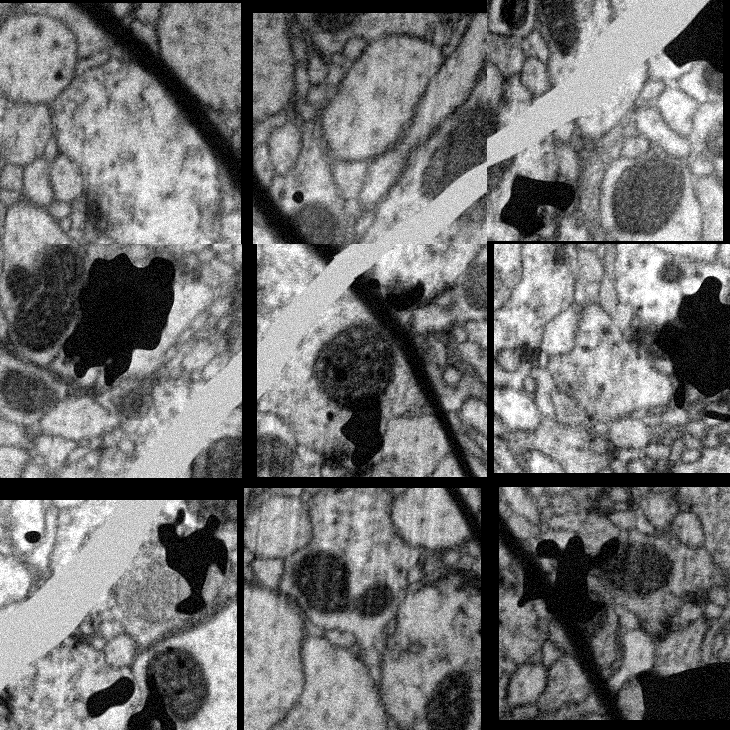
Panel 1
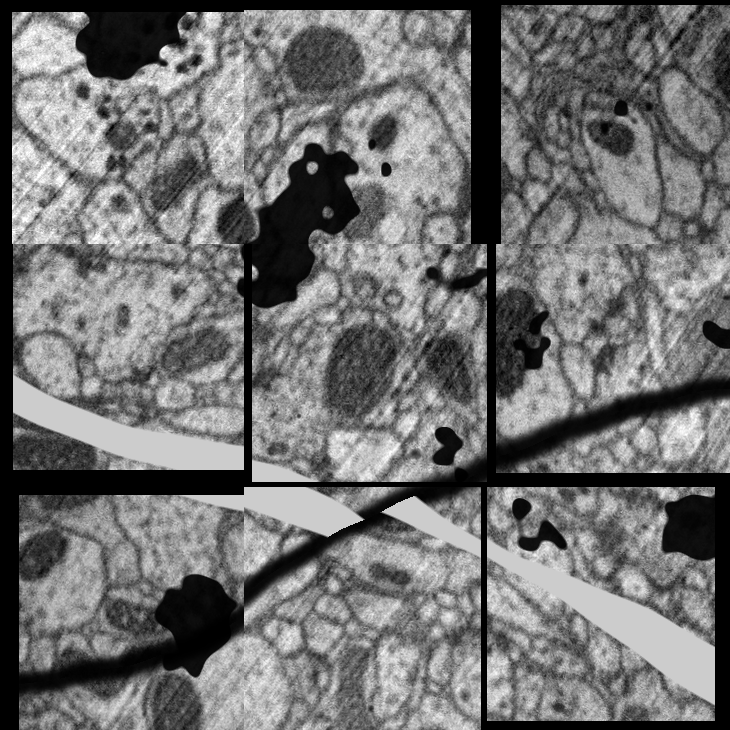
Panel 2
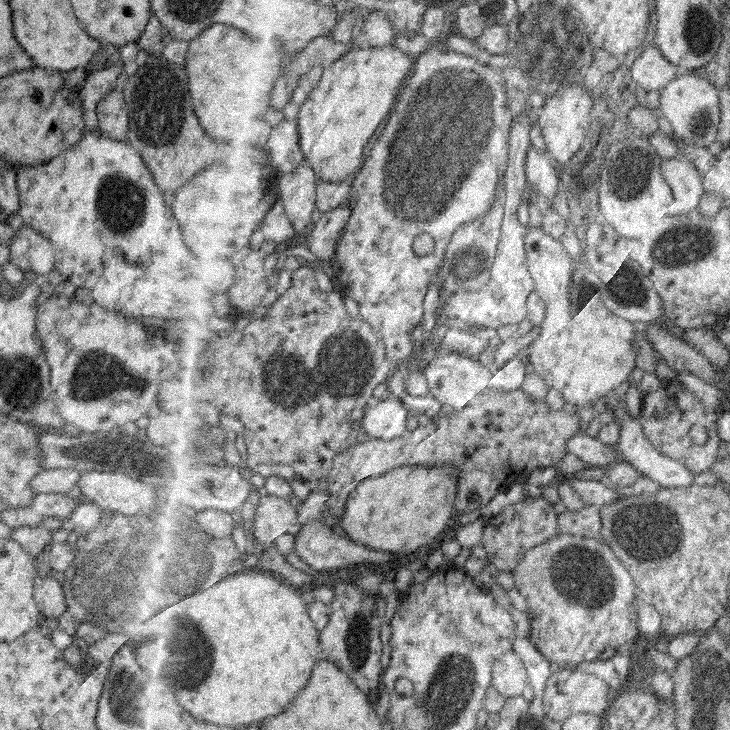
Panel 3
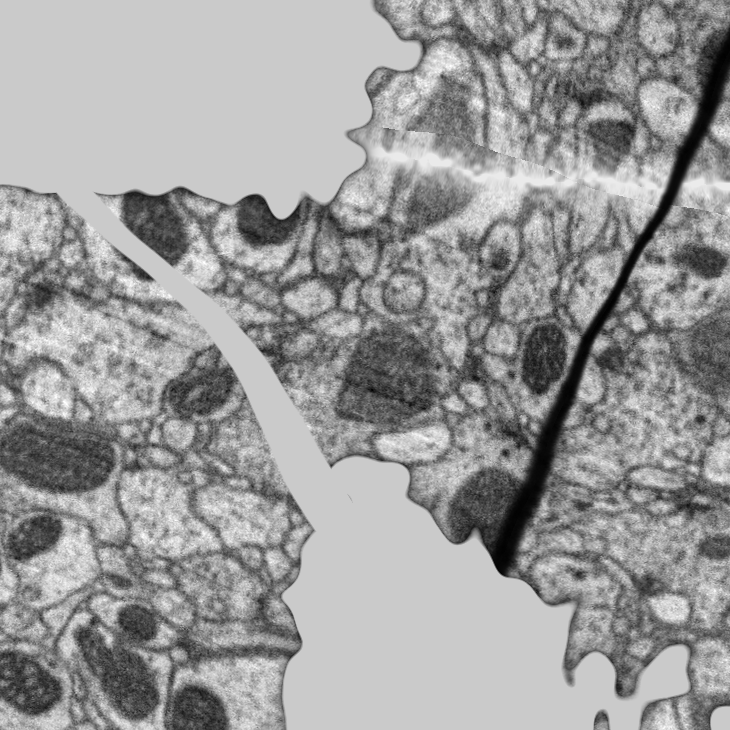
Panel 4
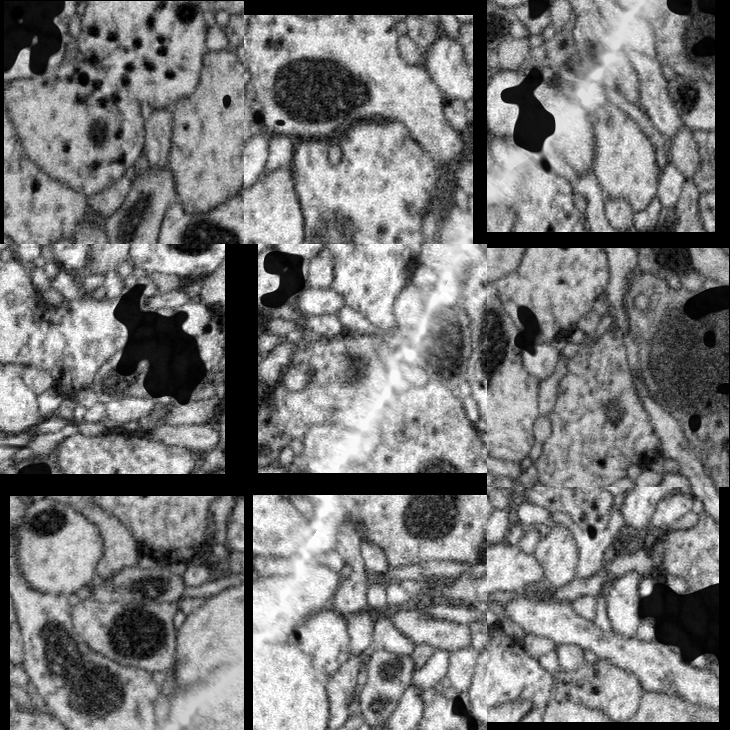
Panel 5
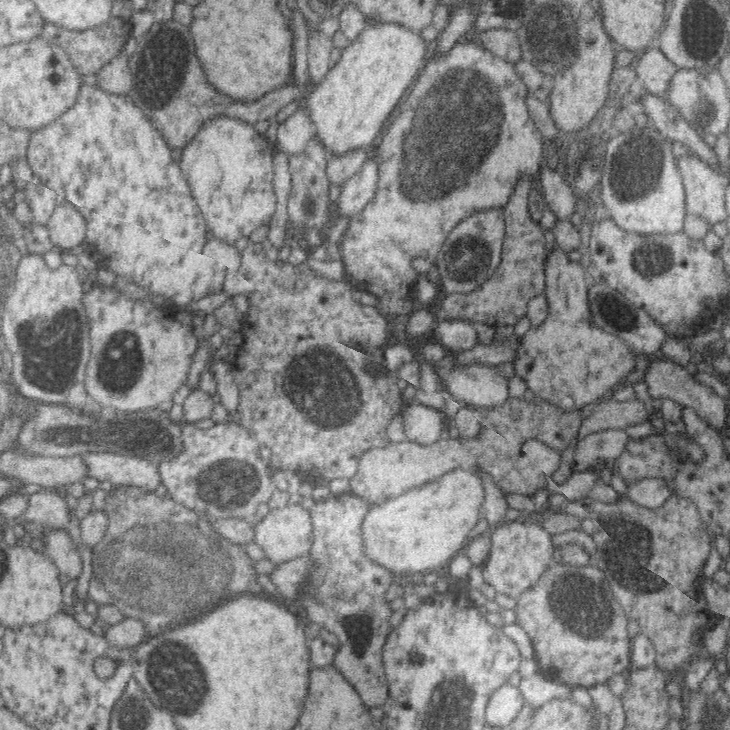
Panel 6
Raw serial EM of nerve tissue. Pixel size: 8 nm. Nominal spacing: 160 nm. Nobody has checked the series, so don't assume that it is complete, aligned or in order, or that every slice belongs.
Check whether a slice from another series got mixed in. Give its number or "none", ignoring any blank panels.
none

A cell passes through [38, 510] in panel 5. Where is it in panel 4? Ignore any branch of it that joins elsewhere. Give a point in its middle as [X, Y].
[53, 552]

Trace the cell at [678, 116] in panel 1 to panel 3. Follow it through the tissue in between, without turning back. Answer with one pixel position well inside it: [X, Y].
[652, 71]

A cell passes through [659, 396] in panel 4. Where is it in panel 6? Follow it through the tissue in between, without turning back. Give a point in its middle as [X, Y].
[652, 459]

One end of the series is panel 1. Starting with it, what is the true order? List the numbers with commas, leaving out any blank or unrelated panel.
1, 6, 3, 4, 2, 5

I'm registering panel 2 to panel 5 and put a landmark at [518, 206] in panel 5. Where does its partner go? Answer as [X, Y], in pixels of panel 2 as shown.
[558, 225]

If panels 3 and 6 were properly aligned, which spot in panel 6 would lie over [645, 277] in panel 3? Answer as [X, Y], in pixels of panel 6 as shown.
[617, 292]

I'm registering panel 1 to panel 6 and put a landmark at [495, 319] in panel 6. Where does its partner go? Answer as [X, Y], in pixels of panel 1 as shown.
[506, 335]

